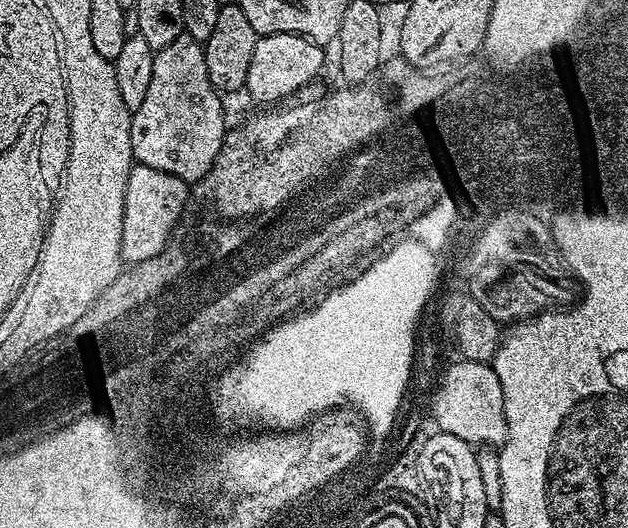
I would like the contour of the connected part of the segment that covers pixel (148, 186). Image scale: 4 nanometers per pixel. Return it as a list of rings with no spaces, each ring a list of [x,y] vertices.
[[[132,163],[129,182],[125,182],[127,224],[123,224],[118,238],[130,260],[146,260],[162,251],[184,215],[188,197],[188,181],[165,174],[165,170],[153,170],[144,164]]]

